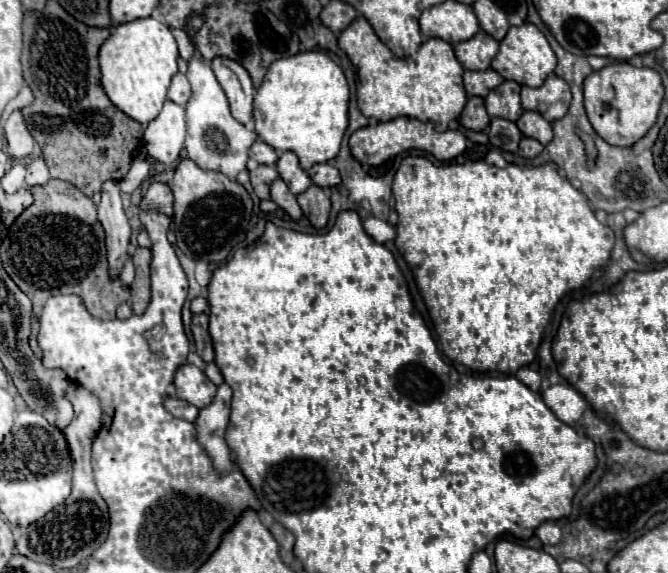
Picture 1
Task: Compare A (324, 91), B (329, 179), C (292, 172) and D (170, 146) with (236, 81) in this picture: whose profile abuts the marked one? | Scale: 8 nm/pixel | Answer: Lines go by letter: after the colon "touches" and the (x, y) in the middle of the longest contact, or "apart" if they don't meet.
A: touches (253, 106)
B: apart
C: apart
D: apart

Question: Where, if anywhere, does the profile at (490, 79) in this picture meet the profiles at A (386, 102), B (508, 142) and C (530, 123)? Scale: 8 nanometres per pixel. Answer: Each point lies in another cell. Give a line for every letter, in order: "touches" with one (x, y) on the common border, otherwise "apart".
A: touches (463, 83)
B: apart
C: apart

